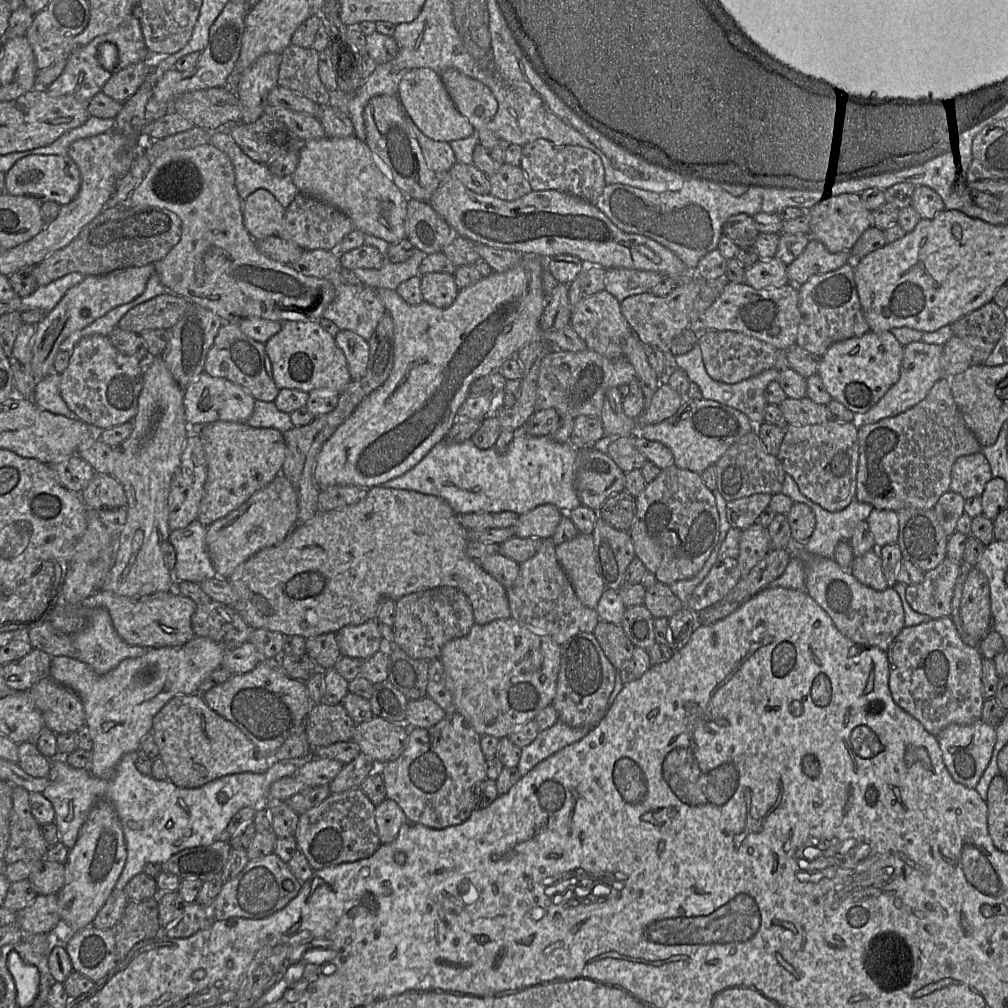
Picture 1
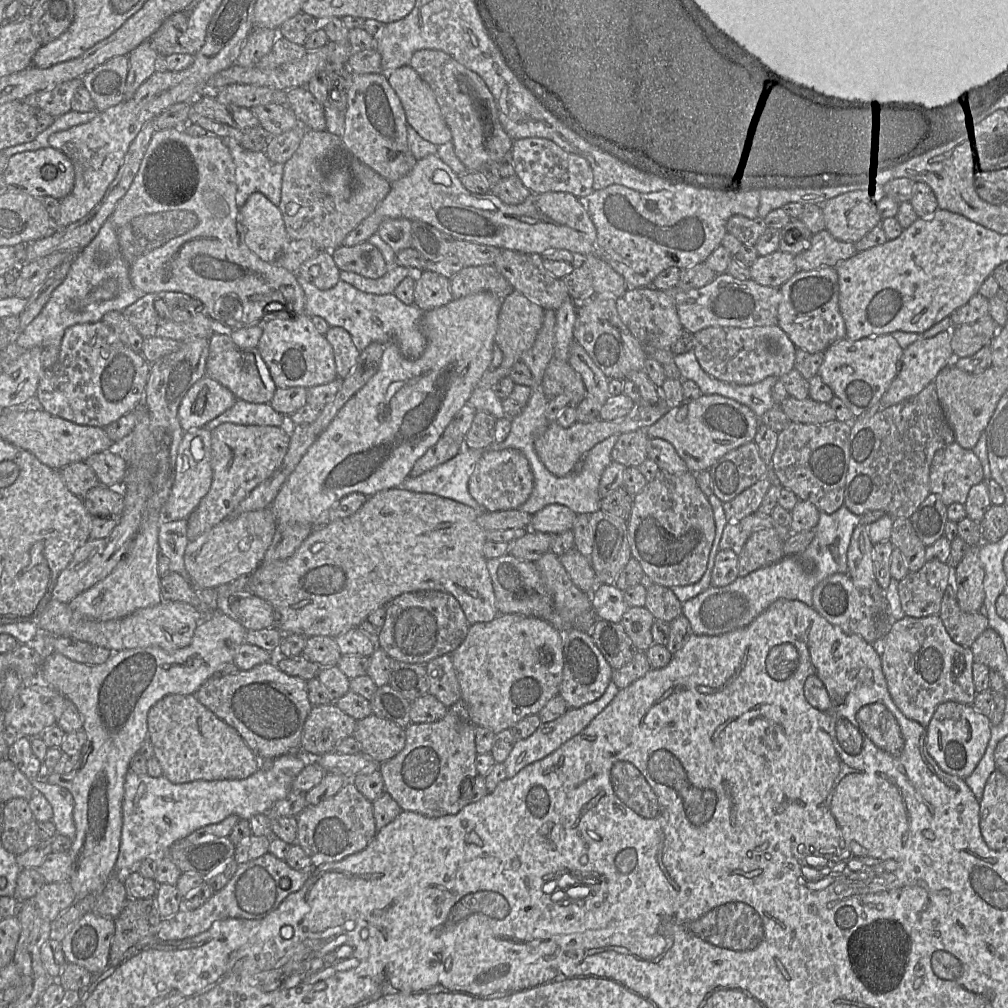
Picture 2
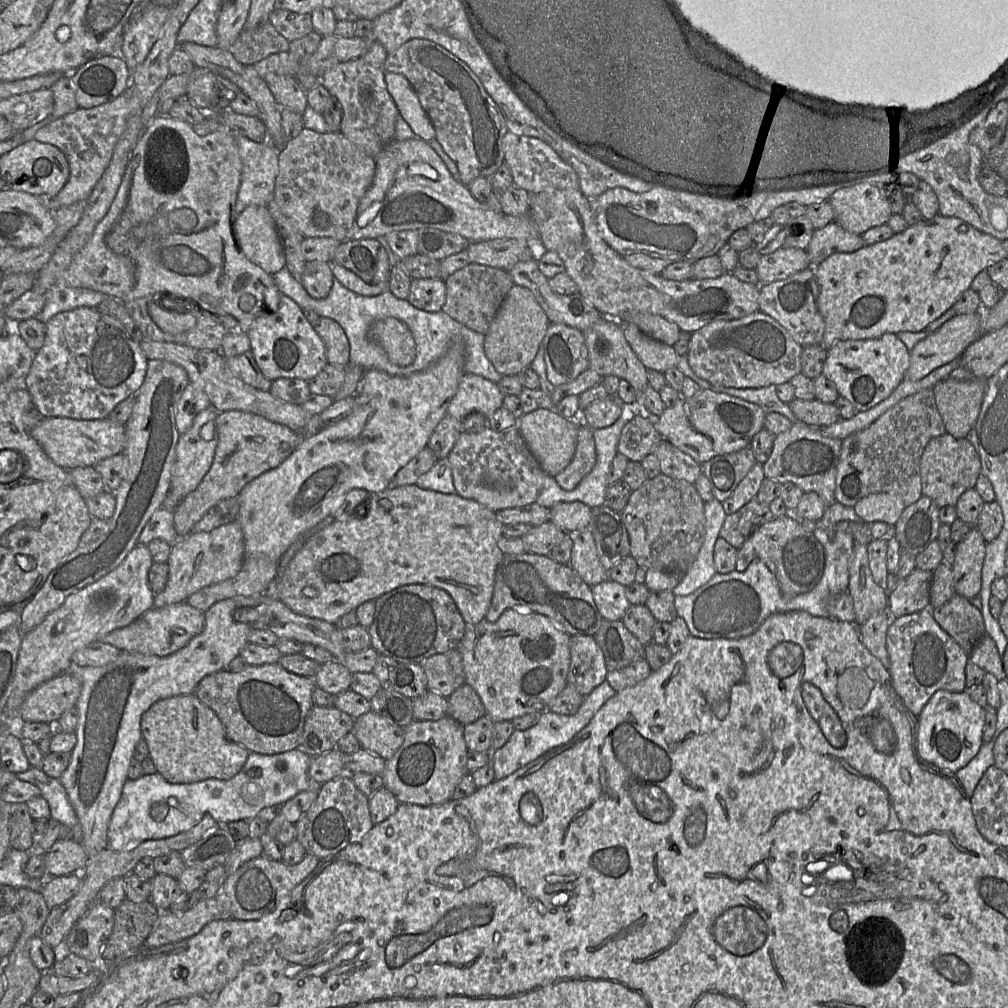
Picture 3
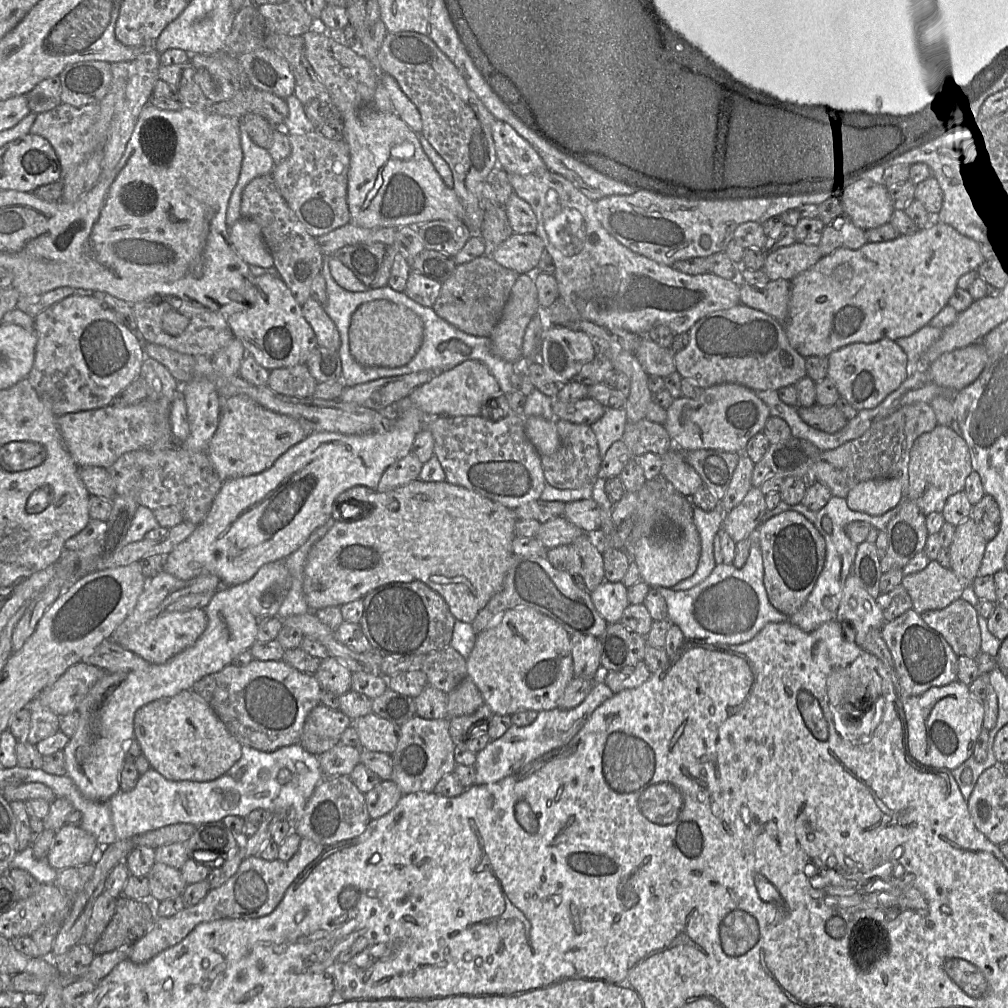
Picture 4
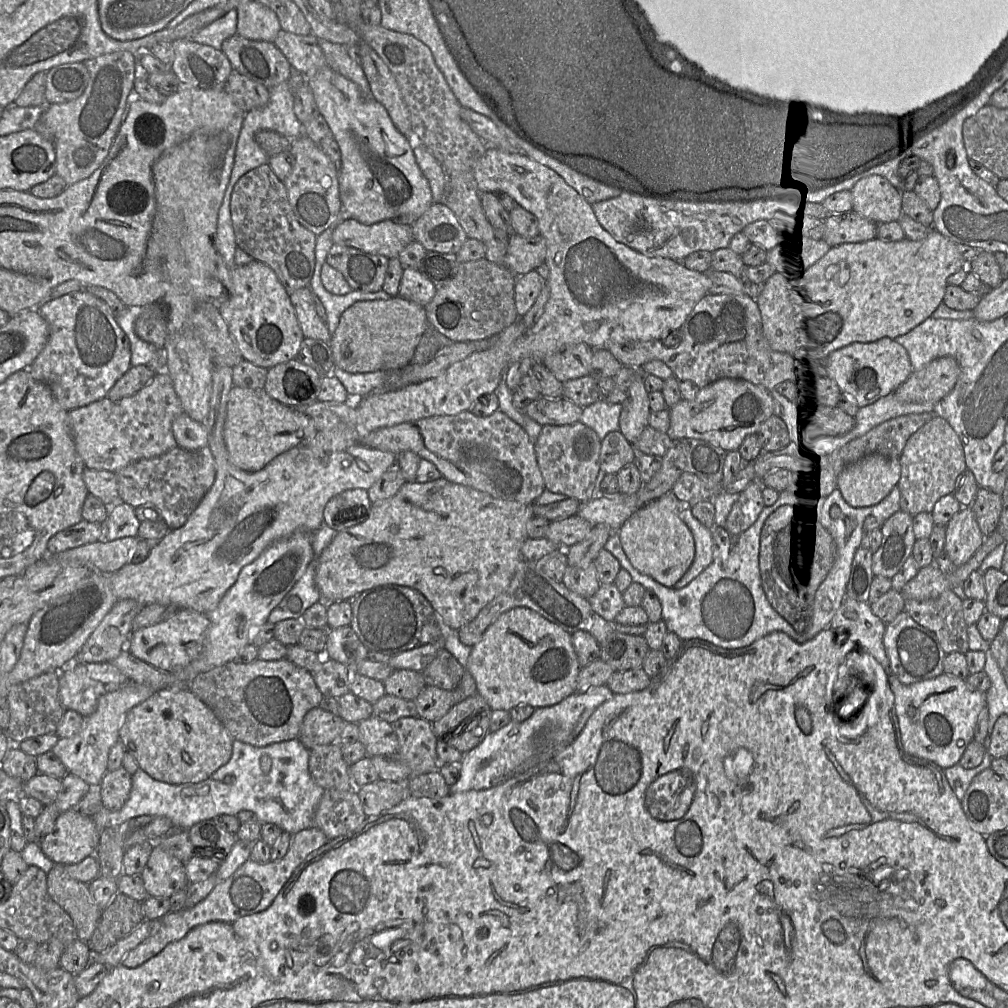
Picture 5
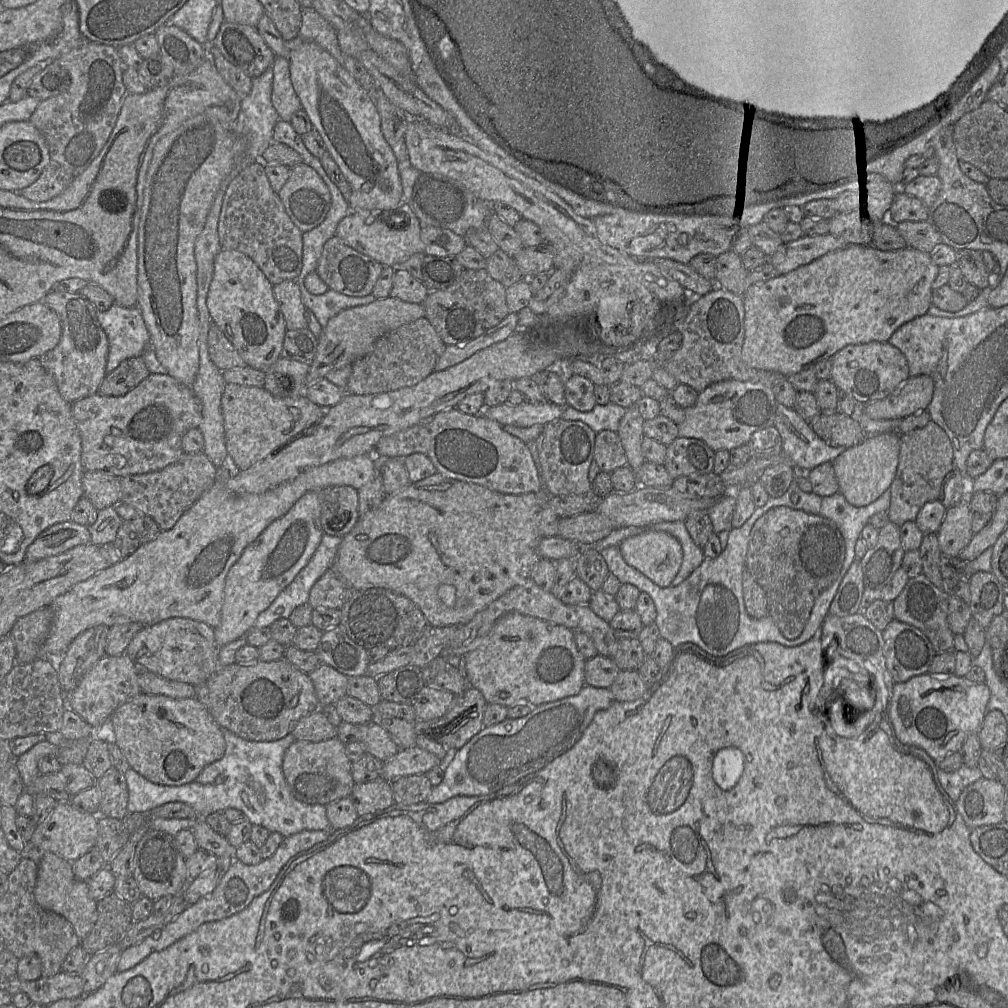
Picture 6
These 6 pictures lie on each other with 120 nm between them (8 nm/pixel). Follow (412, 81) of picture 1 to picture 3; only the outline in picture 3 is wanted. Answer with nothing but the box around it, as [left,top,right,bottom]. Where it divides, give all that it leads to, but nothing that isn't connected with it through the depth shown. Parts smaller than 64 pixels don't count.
[384,72,435,143]

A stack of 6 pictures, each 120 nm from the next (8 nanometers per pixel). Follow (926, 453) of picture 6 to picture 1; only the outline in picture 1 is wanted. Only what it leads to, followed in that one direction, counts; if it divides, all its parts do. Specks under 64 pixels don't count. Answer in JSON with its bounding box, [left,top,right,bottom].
[950,452,992,499]

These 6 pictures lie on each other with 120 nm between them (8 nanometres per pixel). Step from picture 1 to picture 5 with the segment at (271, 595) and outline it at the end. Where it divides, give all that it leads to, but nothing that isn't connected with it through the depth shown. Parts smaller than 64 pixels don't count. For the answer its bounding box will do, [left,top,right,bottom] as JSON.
[316,477,534,630]

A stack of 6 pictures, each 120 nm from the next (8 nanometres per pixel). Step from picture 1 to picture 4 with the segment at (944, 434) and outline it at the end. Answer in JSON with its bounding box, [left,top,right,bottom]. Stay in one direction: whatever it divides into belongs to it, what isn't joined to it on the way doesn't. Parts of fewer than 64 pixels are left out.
[812,402,938,499]

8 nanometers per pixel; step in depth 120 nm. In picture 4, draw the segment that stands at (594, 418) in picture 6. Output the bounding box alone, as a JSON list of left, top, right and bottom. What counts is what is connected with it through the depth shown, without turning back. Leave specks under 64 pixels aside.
[590,407,626,460]

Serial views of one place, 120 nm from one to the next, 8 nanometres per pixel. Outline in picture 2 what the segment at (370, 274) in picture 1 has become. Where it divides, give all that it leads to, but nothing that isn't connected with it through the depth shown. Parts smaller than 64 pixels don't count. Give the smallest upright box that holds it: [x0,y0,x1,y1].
[340,265,421,294]

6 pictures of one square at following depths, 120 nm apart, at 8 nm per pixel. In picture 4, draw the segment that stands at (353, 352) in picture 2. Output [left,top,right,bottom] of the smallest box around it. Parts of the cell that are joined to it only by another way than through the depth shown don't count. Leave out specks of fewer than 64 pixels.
[301,297,341,352]

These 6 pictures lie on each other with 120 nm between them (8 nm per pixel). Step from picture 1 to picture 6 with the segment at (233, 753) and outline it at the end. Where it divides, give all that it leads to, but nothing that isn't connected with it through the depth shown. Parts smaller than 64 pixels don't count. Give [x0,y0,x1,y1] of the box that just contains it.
[104,693,226,786]

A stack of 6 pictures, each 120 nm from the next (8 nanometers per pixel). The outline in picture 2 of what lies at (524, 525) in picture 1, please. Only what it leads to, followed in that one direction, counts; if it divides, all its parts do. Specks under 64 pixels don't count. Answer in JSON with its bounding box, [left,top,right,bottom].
[529,504,576,536]

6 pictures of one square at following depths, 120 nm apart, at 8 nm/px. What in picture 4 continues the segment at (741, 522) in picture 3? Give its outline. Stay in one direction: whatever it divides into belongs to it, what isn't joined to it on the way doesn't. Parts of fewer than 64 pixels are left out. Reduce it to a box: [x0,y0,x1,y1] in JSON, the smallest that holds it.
[722,487,767,543]

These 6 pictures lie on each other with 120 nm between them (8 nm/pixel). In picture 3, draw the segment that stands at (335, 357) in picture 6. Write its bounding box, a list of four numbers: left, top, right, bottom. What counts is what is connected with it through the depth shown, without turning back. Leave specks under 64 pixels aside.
[369,317,416,364]

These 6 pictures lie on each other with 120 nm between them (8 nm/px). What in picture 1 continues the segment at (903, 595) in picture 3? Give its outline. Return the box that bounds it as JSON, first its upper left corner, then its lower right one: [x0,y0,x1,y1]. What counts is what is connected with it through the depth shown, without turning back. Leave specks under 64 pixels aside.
[906,558,960,619]

